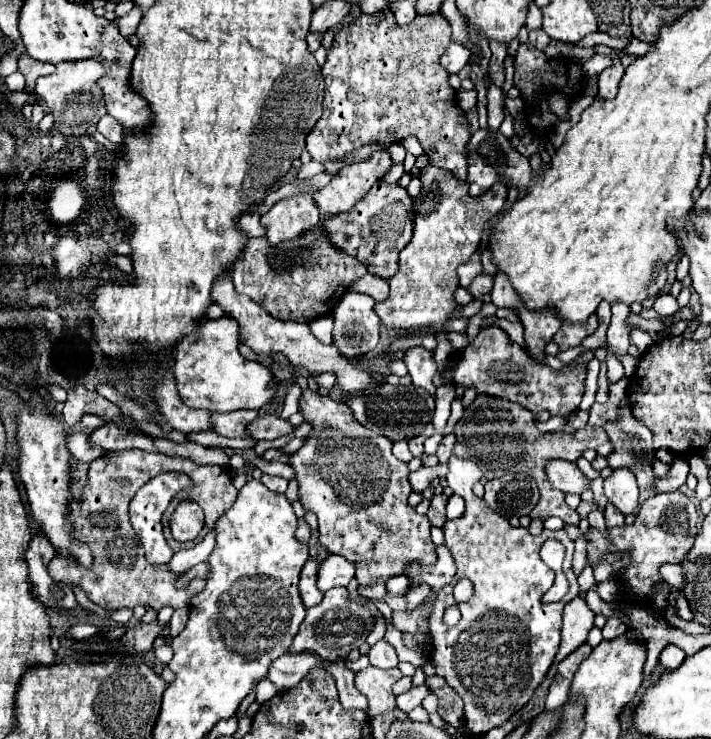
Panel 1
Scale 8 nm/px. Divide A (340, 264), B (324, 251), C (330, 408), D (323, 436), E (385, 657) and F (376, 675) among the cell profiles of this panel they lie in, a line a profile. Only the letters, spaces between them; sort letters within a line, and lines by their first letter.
A B
C D
E
F

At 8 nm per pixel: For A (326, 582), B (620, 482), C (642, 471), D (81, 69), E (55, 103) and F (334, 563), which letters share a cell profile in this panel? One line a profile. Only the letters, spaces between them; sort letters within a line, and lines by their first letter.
A F
B
C
D E

